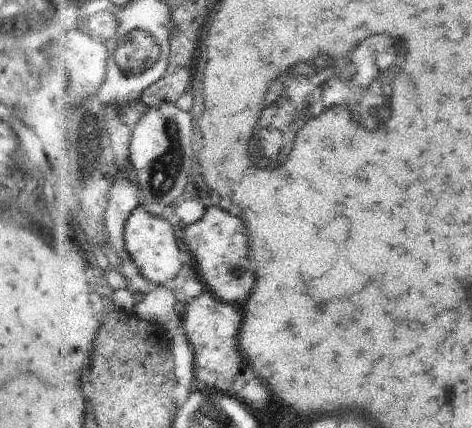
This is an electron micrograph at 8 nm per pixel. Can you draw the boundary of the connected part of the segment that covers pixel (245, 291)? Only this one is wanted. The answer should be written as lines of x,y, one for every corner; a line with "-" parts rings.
212,206
207,209
204,219
191,225
185,235
190,246
189,259
198,270
205,289
212,290
220,301
246,304
256,289
258,279
250,267
250,235
240,215
224,211
220,206

